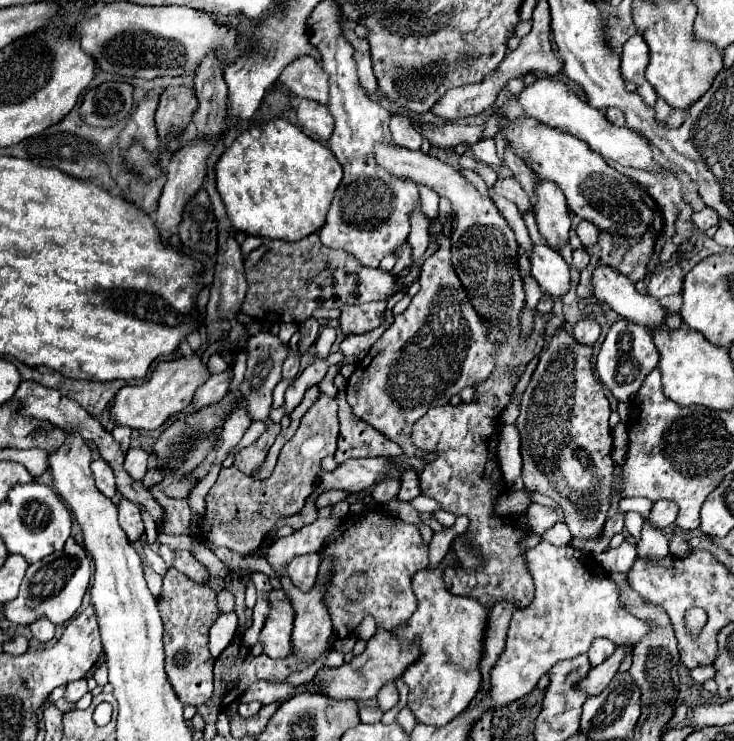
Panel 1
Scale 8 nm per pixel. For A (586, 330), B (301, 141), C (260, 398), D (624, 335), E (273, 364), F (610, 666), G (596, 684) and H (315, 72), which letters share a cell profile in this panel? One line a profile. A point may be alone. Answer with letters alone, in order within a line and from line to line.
A
B
C E
D
F G
H

